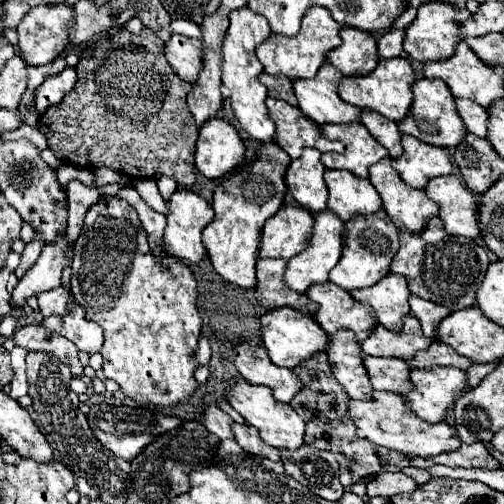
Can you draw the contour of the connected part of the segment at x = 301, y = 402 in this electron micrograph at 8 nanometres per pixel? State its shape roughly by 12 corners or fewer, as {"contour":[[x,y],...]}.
{"contour":[[326,353],[294,367],[290,407],[306,443],[330,451],[340,483],[402,471],[410,459],[354,433]]}

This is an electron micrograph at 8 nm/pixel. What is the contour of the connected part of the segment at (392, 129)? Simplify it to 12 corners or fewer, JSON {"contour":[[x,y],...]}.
{"contour":[[362,109],[360,123],[388,149],[392,159],[402,155],[400,131],[394,121]]}

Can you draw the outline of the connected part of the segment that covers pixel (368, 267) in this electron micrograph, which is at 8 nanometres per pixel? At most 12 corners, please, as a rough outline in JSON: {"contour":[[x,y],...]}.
{"contour":[[380,209],[344,223],[330,281],[350,291],[390,273],[398,227]]}

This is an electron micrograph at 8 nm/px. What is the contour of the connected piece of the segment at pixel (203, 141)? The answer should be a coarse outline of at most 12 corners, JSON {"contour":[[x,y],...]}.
{"contour":[[224,119],[198,129],[194,165],[208,177],[244,159],[238,131]]}

